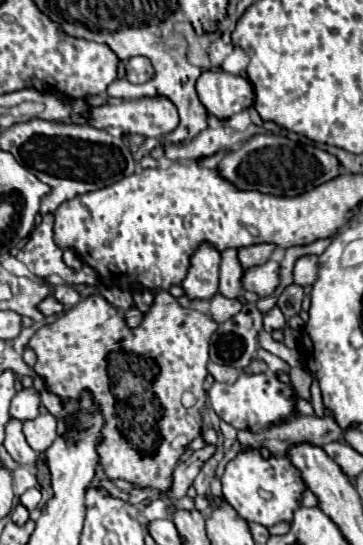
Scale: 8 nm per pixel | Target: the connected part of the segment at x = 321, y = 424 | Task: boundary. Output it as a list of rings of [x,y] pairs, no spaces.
[[[300,415],[284,425],[272,427],[268,431],[250,433],[250,431],[238,431],[238,443],[242,451],[260,451],[266,449],[274,457],[288,457],[288,449],[292,445],[310,443],[310,445],[326,445],[332,441],[342,439],[342,429],[336,425],[330,417],[308,417]]]

